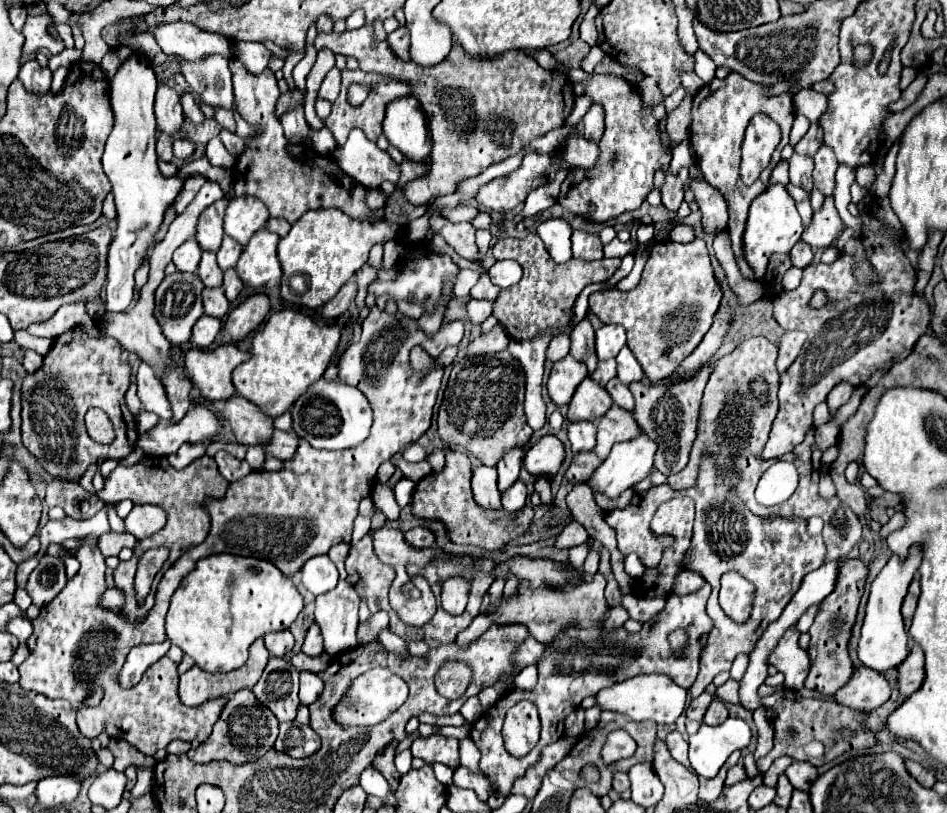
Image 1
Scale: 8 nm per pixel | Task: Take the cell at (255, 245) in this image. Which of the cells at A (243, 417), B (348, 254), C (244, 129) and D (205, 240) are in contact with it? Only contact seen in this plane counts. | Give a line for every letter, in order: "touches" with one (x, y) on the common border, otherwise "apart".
A: apart
B: touches (278, 260)
C: apart
D: apart

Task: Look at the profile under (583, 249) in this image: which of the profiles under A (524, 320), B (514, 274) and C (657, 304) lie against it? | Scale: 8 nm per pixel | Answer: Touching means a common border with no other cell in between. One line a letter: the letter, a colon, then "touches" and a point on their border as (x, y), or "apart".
A: touches (586, 260)
B: apart
C: apart

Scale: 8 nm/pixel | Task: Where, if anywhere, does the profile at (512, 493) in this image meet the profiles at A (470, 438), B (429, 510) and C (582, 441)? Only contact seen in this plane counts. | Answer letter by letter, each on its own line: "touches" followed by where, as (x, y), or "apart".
A: apart
B: touches (513, 511)
C: apart

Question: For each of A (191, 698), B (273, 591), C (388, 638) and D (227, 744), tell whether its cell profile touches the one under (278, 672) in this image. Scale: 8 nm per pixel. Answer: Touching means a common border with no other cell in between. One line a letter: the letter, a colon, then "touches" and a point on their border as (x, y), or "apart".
A: touches (262, 673)
B: apart
C: apart
D: touches (265, 706)

